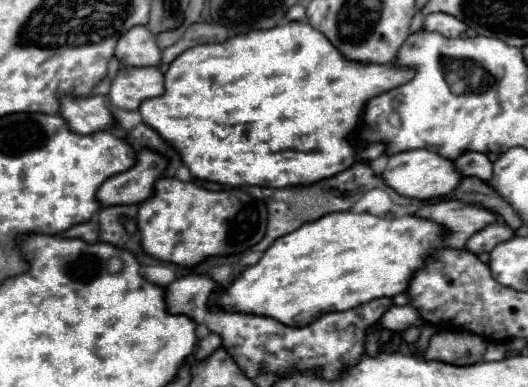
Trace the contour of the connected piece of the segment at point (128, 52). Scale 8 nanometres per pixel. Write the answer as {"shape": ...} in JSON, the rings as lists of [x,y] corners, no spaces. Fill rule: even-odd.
{"shape":[[[146,26],[130,28],[116,44],[116,58],[126,66],[158,66],[160,48]]]}

